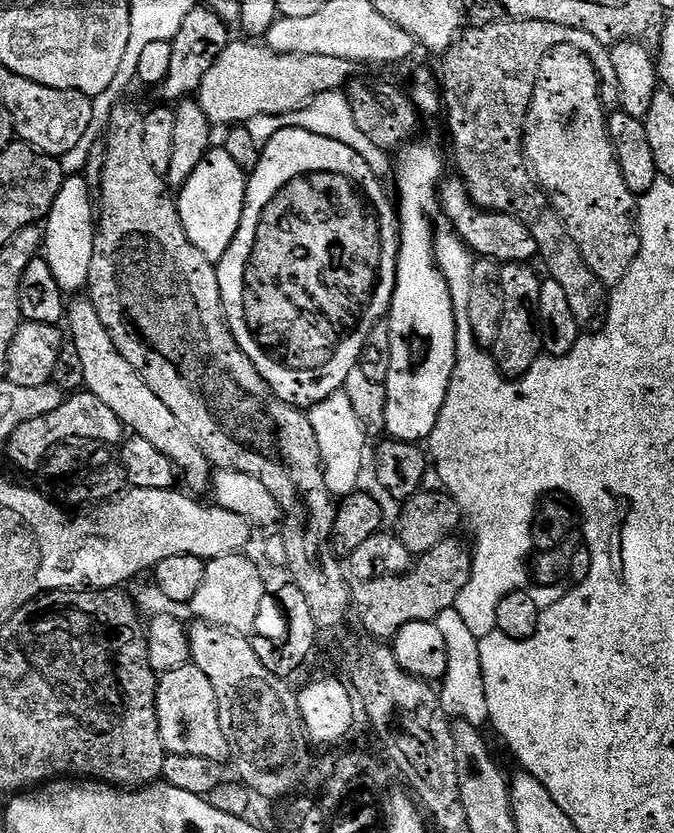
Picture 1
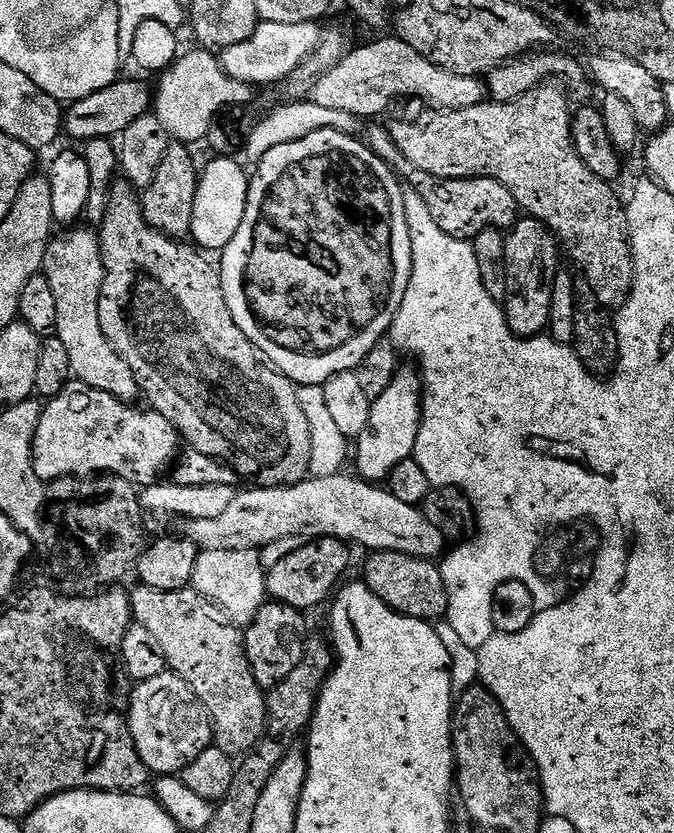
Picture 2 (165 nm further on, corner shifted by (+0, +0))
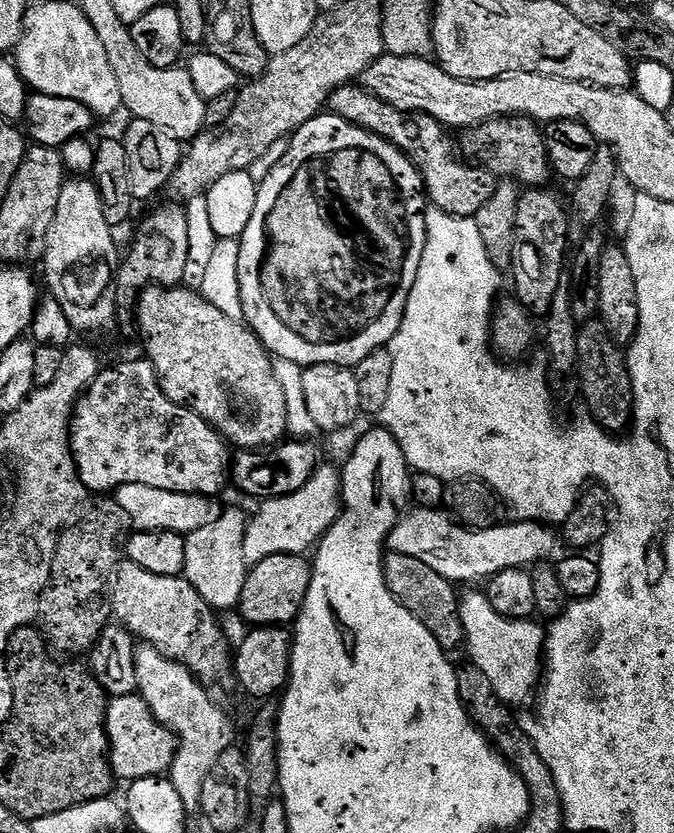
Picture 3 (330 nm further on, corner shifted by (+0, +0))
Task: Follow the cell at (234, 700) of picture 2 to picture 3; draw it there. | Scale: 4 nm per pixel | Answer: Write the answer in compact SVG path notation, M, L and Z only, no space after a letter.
M125 559L116 565L116 571L110 580L110 609L111 615L127 628L133 637L140 639L141 636L144 639L141 641L147 647L158 650L158 654L189 668L197 680L208 682L211 676L224 676L227 672L229 675L230 648L228 652L224 632L216 621L217 613L205 602L202 594L198 594L198 590L190 586L190 582L185 580L183 575L150 574L150 570L142 570L142 566L138 566L130 559Z

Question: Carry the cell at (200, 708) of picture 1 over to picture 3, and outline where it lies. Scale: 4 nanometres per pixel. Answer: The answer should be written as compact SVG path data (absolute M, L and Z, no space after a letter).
M140 695L111 697L104 729L108 735L108 761L112 764L112 774L117 781L131 782L151 776L163 777L171 769L174 737L164 725L156 721L150 706L146 706Z

